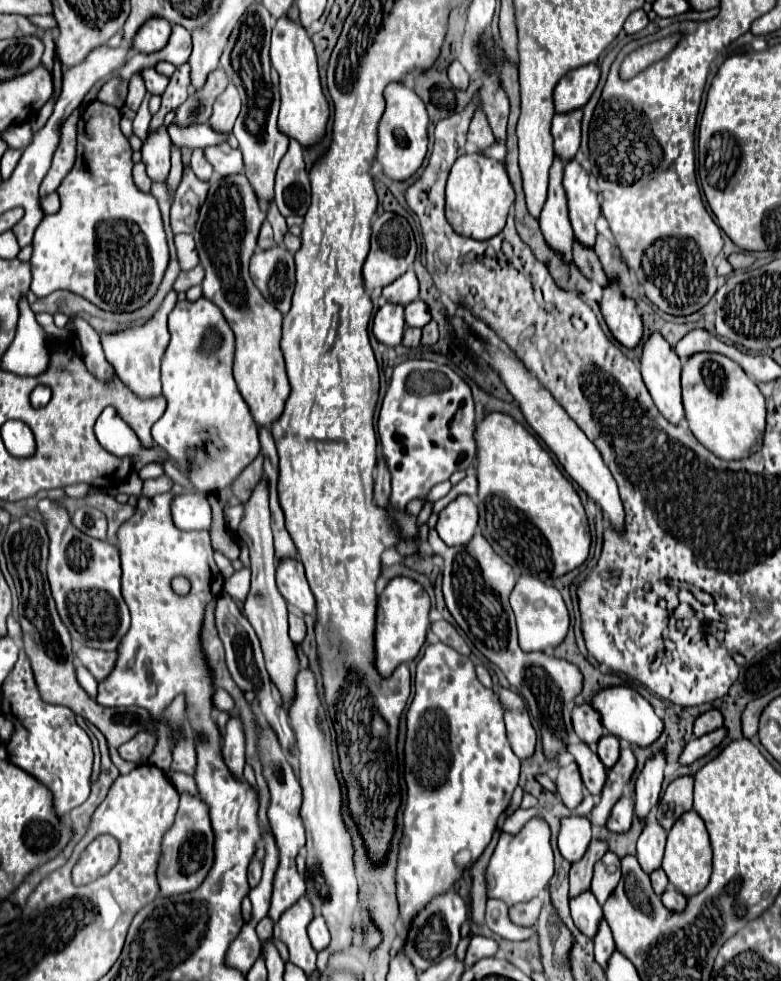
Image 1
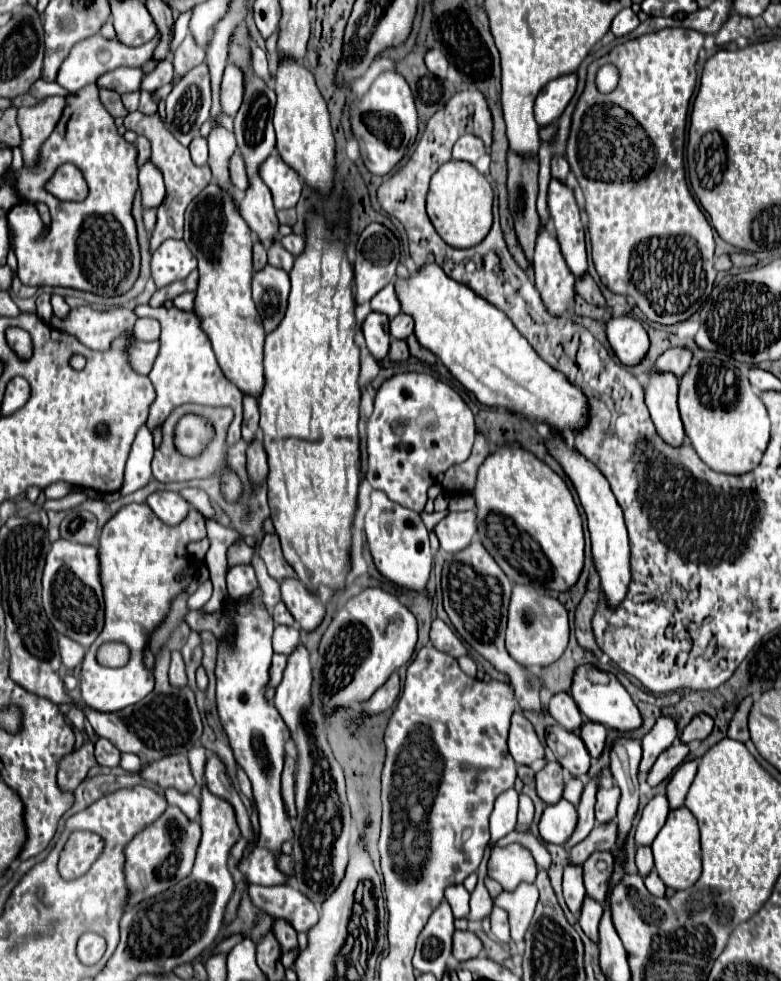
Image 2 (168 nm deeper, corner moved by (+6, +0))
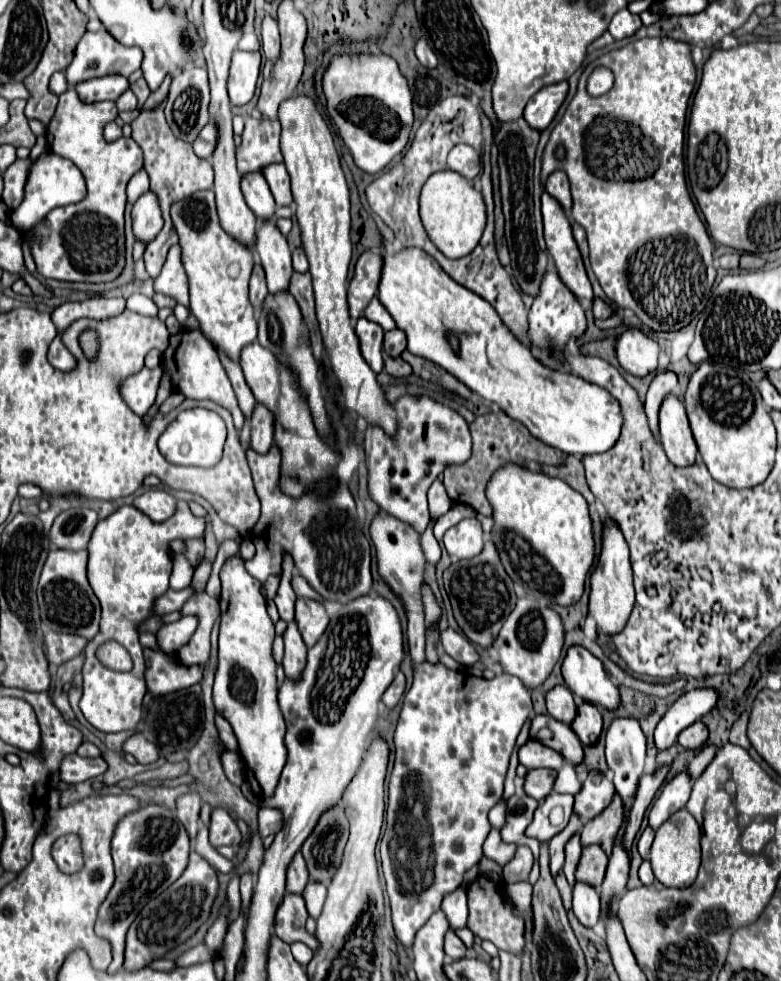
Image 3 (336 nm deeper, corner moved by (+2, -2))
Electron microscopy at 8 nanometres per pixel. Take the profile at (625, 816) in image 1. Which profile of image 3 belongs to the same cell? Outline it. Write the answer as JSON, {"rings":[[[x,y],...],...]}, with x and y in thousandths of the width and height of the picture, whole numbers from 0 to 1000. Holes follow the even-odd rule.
{"rings":[[[754,787],[752,795],[744,801],[744,807],[736,811],[736,828],[746,838],[767,832],[787,811],[787,801],[770,787]]]}

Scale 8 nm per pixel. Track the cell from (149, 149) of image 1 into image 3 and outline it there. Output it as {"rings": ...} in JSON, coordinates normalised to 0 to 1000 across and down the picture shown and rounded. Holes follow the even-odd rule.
{"rings":[[[188,194],[170,210],[170,236],[175,245],[193,247],[204,234],[209,232],[209,220],[206,220],[206,210],[204,202],[198,196]]]}

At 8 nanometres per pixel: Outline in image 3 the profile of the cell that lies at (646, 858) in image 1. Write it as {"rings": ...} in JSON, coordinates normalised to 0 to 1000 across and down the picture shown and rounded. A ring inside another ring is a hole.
{"rings":[[[880,787],[857,795],[831,826],[831,842],[841,846],[859,830],[864,830],[877,822],[882,809],[885,809],[885,793]]]}

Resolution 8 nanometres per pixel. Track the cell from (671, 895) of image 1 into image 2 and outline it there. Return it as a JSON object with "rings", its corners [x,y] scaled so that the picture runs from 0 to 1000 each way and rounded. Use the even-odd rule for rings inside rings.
{"rings":[[[834,887],[826,895],[823,895],[828,907],[836,911],[836,913],[851,913],[851,901],[846,899],[846,895],[841,893],[839,887]]]}

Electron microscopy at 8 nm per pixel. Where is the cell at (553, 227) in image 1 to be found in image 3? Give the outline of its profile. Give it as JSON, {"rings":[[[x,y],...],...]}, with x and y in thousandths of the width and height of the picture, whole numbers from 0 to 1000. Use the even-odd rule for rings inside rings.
{"rings":[[[711,275],[698,277],[695,287],[693,287],[693,296],[690,302],[685,304],[680,316],[677,316],[677,338],[680,338],[680,349],[682,353],[688,353],[690,357],[682,357],[682,361],[700,371],[703,375],[716,375],[718,367],[721,367],[721,357],[723,357],[723,349],[736,343],[741,345],[749,334],[749,316],[744,314],[739,302],[734,302],[734,298],[721,290],[721,285],[716,283],[716,279]]]}

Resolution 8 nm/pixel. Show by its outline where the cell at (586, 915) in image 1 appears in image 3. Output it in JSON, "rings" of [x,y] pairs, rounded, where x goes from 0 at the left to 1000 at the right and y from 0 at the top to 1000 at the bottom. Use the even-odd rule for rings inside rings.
{"rings":[[[734,852],[734,856],[729,856],[729,860],[723,862],[723,883],[721,883],[721,889],[726,893],[726,899],[731,903],[736,903],[736,887],[739,887],[739,881],[741,881],[741,875],[744,875],[744,858],[741,858],[741,852]]]}

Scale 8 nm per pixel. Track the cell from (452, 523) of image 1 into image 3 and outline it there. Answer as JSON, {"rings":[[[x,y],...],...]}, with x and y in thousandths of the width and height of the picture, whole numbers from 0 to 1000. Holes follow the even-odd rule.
{"rings":[[[611,528],[590,530],[588,534],[583,534],[580,538],[575,538],[570,542],[567,552],[570,552],[575,567],[580,567],[580,569],[593,571],[593,569],[611,567],[618,559],[616,532]]]}

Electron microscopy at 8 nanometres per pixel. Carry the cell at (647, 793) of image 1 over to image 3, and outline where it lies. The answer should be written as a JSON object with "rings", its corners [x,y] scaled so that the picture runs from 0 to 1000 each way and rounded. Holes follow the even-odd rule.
{"rings":[[[885,703],[877,705],[844,734],[839,742],[839,760],[841,765],[854,765],[867,756],[869,746],[892,736],[900,728],[905,728],[918,716],[915,703]]]}

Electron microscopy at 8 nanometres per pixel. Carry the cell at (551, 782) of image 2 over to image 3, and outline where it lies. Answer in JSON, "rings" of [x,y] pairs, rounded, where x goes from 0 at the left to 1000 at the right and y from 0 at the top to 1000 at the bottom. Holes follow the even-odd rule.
{"rings":[[[703,783],[677,785],[675,795],[672,795],[672,807],[680,813],[693,818],[693,815],[698,815],[706,809],[711,795],[713,795],[713,785],[703,785]]]}

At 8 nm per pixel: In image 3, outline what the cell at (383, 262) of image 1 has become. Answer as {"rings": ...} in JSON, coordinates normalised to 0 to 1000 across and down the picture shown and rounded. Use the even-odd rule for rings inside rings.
{"rings":[[[467,255],[460,261],[460,265],[455,269],[455,279],[452,279],[449,292],[444,296],[449,324],[457,326],[465,320],[465,316],[470,314],[472,306],[483,300],[483,294],[488,287],[488,275],[490,275],[490,259],[488,257]]]}

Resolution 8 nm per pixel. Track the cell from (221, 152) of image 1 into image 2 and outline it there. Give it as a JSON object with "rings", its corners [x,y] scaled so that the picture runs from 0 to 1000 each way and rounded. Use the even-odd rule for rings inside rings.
{"rings":[[[301,155],[296,159],[293,165],[293,175],[296,175],[296,186],[306,196],[314,196],[319,192],[319,181],[316,181],[316,173],[314,173],[314,165],[309,161],[306,155]]]}

